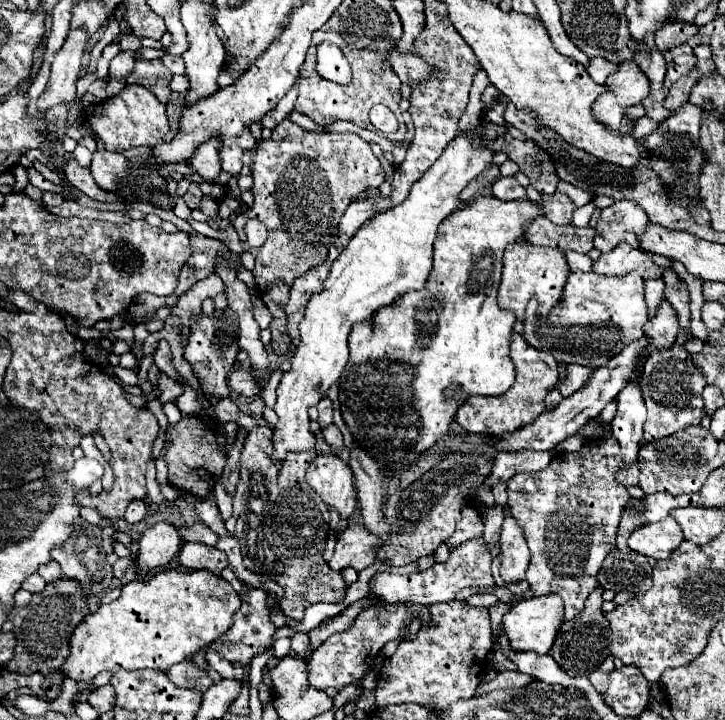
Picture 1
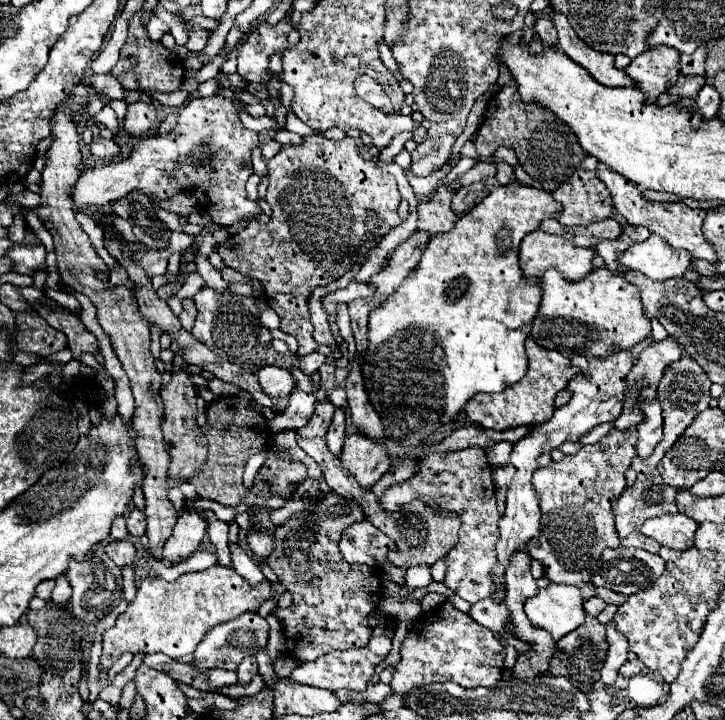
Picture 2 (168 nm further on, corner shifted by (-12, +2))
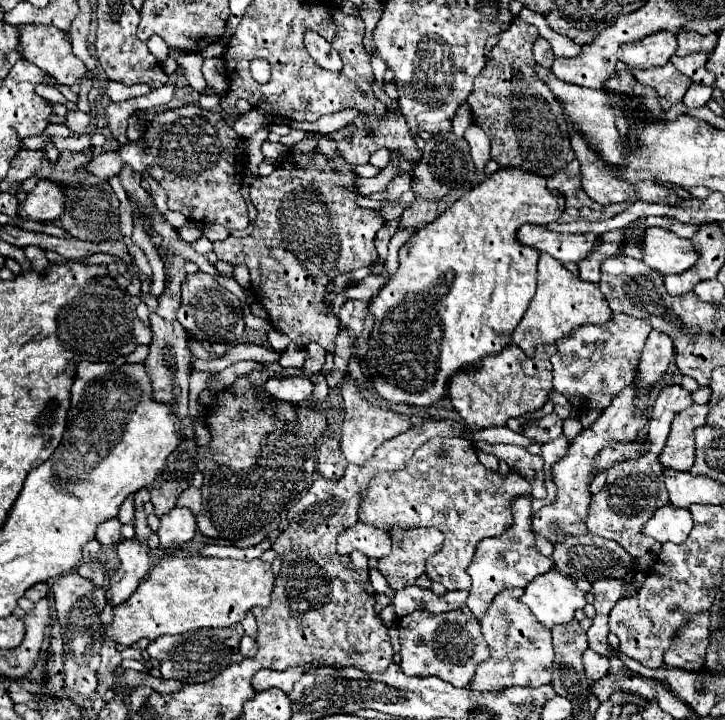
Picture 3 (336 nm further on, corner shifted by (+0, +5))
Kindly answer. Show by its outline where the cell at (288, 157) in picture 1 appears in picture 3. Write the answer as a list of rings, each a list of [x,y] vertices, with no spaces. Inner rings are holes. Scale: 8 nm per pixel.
[[[318,150],[308,154],[288,154],[284,166],[276,166],[274,172],[276,176],[256,178],[250,186],[250,200],[258,210],[252,234],[246,238],[228,238],[228,242],[214,242],[214,254],[232,266],[246,264],[250,268],[250,284],[256,300],[268,310],[270,322],[294,344],[306,346],[310,342],[318,342],[326,352],[334,352],[334,340],[342,330],[342,324],[334,310],[326,310],[326,286],[340,274],[348,274],[376,262],[378,254],[374,248],[374,236],[382,228],[384,220],[376,210],[364,210],[354,204],[358,198],[358,176],[340,156],[328,160]]]

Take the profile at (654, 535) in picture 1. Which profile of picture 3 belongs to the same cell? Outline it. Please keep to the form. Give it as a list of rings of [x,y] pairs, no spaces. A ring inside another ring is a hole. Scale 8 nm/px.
[[[672,504],[662,506],[654,516],[644,524],[642,534],[656,538],[658,542],[684,542],[694,526],[692,514],[688,508],[676,508]]]

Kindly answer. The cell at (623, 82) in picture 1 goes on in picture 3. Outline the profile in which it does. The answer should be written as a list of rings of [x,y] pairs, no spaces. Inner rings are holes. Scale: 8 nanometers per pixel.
[[[668,30],[650,34],[638,42],[628,42],[620,46],[620,60],[628,68],[654,68],[664,66],[676,52],[676,36]]]

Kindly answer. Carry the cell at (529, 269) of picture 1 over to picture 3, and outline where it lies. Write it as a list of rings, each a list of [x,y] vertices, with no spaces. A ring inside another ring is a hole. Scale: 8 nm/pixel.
[[[536,224],[520,226],[518,240],[536,248],[538,252],[548,252],[560,262],[580,262],[588,258],[600,244],[598,234],[560,234]]]

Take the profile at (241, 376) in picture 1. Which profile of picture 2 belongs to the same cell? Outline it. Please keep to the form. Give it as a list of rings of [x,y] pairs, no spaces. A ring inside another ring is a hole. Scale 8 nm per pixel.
[[[274,365],[260,367],[256,375],[258,375],[258,381],[260,381],[262,391],[264,391],[268,397],[272,397],[272,399],[288,397],[288,395],[292,393],[292,389],[296,387],[296,381],[294,381],[294,377],[290,375],[290,371],[280,369],[280,367],[274,367]]]

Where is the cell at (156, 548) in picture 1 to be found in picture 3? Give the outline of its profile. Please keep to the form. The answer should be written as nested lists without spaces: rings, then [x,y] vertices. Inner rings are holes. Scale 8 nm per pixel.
[[[176,506],[170,514],[166,514],[166,518],[160,520],[158,536],[162,548],[184,544],[192,540],[194,534],[196,534],[196,518],[190,508]]]

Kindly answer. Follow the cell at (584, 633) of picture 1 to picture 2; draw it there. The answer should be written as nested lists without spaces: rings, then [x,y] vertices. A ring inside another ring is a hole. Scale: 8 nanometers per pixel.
[[[586,615],[586,621],[578,629],[574,629],[572,633],[568,633],[568,637],[562,637],[556,643],[556,651],[550,663],[550,673],[568,677],[578,689],[590,691],[590,687],[600,679],[600,669],[606,661],[606,653],[608,653],[606,625],[600,623],[598,617]]]

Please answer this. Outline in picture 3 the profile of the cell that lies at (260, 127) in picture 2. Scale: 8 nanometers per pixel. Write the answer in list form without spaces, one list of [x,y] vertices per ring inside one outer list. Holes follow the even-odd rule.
[[[186,54],[176,60],[180,74],[186,78],[188,86],[192,86],[196,92],[206,90],[206,80],[202,76],[202,62],[204,58],[200,54]]]

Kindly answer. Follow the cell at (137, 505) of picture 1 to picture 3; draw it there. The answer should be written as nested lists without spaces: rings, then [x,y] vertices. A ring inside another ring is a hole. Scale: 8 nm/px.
[[[112,518],[112,520],[108,520],[108,522],[104,522],[104,524],[100,524],[98,526],[98,530],[96,530],[96,540],[104,546],[104,548],[108,548],[108,546],[116,546],[118,542],[120,542],[120,520],[118,518]]]

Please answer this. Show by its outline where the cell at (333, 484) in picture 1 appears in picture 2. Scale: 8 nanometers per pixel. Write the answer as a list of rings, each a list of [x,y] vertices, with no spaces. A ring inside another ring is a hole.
[[[352,433],[344,439],[340,463],[364,491],[370,491],[390,467],[388,451],[382,445],[362,437],[360,433]]]

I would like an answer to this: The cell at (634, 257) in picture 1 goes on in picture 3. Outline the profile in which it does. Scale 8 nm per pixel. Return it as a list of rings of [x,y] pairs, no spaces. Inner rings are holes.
[[[648,228],[646,230],[646,242],[644,242],[644,262],[652,266],[660,274],[680,274],[690,270],[698,260],[698,250],[688,238],[676,236],[672,230],[664,228]]]

